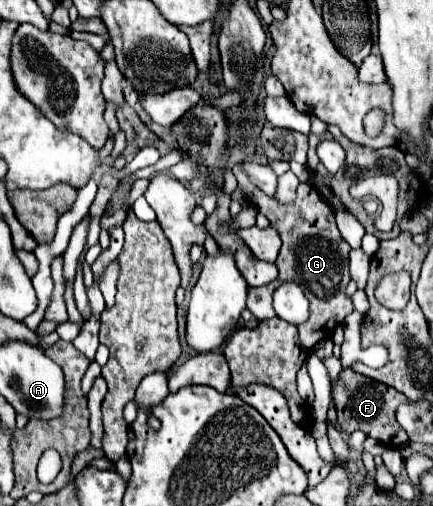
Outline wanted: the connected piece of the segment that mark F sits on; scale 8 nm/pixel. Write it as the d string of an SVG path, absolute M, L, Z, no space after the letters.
M344 369L332 389L332 399L338 409L338 425L348 435L354 433L356 429L360 429L368 437L374 437L382 445L392 447L392 449L396 449L398 445L404 445L408 441L406 431L396 421L396 407L400 403L410 403L410 401L406 397L402 397L402 393L398 393L396 389L392 389L384 383L372 381L364 375L358 375L352 369Z

